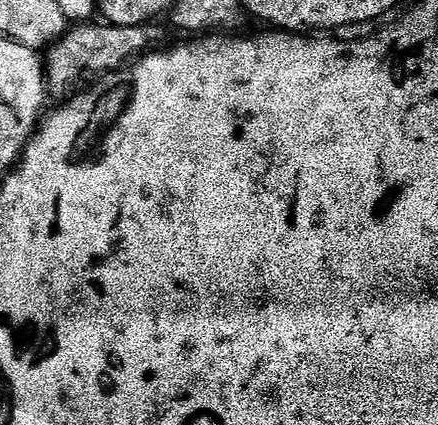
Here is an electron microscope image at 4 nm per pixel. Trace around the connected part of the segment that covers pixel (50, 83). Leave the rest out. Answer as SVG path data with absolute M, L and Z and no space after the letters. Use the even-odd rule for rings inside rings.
M107 23L96 24L73 24L58 40L47 46L46 85L49 90L72 88L75 90L77 88L75 85L79 81L86 80L87 77L100 79L105 75L123 70L129 63L135 62L141 55L163 42L160 40L163 39L164 33L156 23L135 25L134 27L122 27Z

